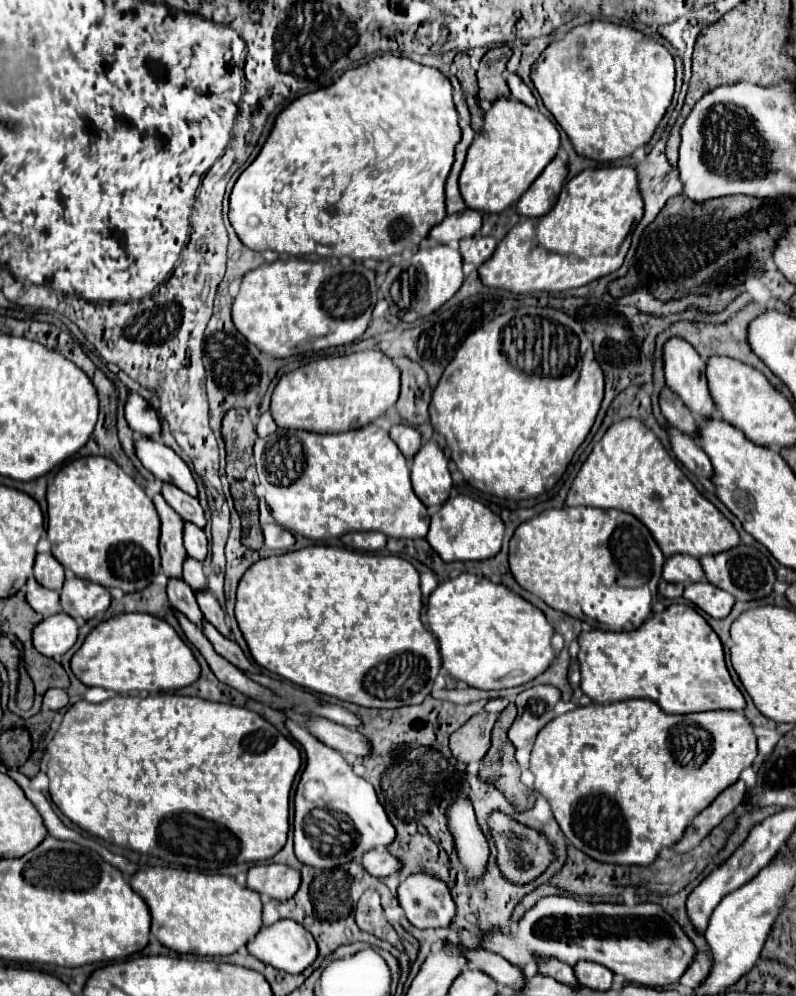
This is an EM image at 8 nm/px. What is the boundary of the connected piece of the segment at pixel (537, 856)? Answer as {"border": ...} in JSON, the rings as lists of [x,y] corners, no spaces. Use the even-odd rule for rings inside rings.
{"border":[[[495,812],[489,818],[489,826],[491,826],[491,834],[495,838],[497,844],[497,862],[499,868],[503,872],[503,876],[513,882],[513,884],[527,884],[531,880],[535,880],[541,872],[545,872],[545,868],[549,866],[549,862],[553,860],[551,854],[551,844],[545,840],[543,834],[535,832],[533,828],[527,826],[519,826],[517,822],[513,822],[513,818]]]}

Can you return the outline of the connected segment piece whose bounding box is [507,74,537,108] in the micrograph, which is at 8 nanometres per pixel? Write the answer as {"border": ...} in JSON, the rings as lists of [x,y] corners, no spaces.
{"border":[[[507,74],[507,84],[511,88],[511,96],[517,98],[519,102],[527,104],[529,108],[535,108],[537,106],[537,100],[535,96],[531,94],[531,90],[527,88],[527,84],[517,76],[517,74]]]}

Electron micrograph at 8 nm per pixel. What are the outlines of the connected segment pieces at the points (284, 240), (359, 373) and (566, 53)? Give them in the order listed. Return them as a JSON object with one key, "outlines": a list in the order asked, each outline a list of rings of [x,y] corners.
{"outlines":[[[[377,56],[377,58],[369,60],[367,64],[347,70],[331,86],[315,90],[311,94],[303,94],[297,100],[293,100],[287,108],[281,110],[259,156],[241,172],[241,176],[237,178],[237,182],[231,190],[229,222],[235,230],[235,234],[239,236],[239,240],[255,252],[273,250],[273,252],[279,252],[279,254],[285,252],[291,256],[317,254],[323,258],[349,256],[353,260],[367,260],[367,258],[387,260],[395,254],[401,254],[403,250],[415,250],[417,244],[429,234],[429,230],[447,216],[447,212],[445,212],[445,178],[451,170],[455,146],[461,138],[461,130],[457,124],[457,110],[455,110],[451,94],[453,94],[453,86],[449,82],[449,78],[443,76],[439,70],[417,64],[417,62],[413,62],[409,58],[401,58],[401,56]]],[[[375,350],[317,360],[279,378],[271,396],[271,416],[279,428],[307,432],[349,432],[383,416],[397,402],[399,370]]],[[[593,20],[569,30],[563,38],[553,40],[535,62],[531,80],[545,108],[569,136],[575,152],[603,162],[631,156],[637,148],[651,140],[673,98],[675,64],[667,48],[655,40],[647,40],[641,32],[631,30],[629,26]]]]}

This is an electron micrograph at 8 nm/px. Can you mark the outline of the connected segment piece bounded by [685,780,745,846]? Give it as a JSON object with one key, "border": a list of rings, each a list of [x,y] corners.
{"border":[[[737,780],[733,786],[725,788],[687,828],[687,838],[691,846],[697,846],[725,816],[729,816],[745,796],[745,782]]]}

